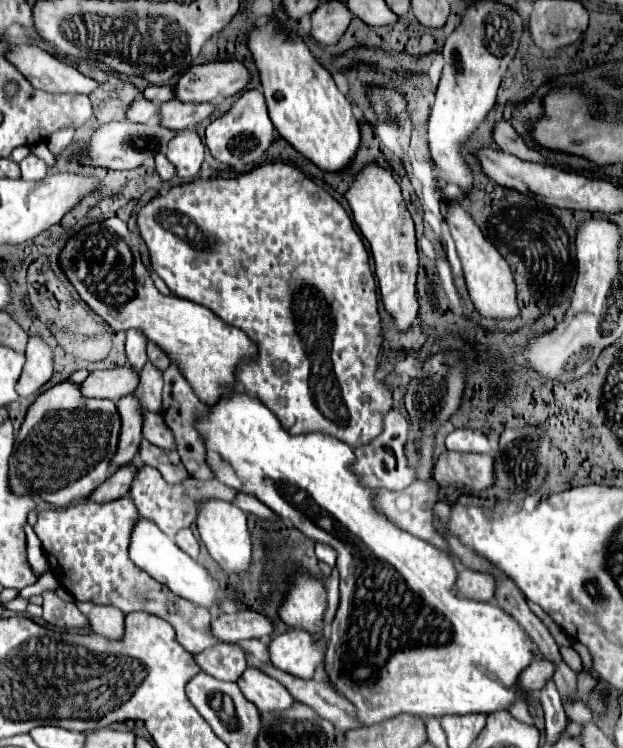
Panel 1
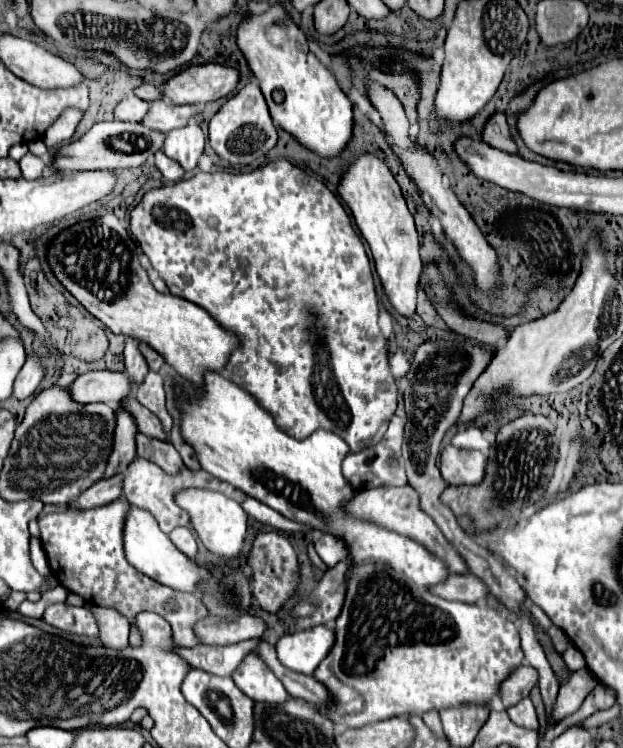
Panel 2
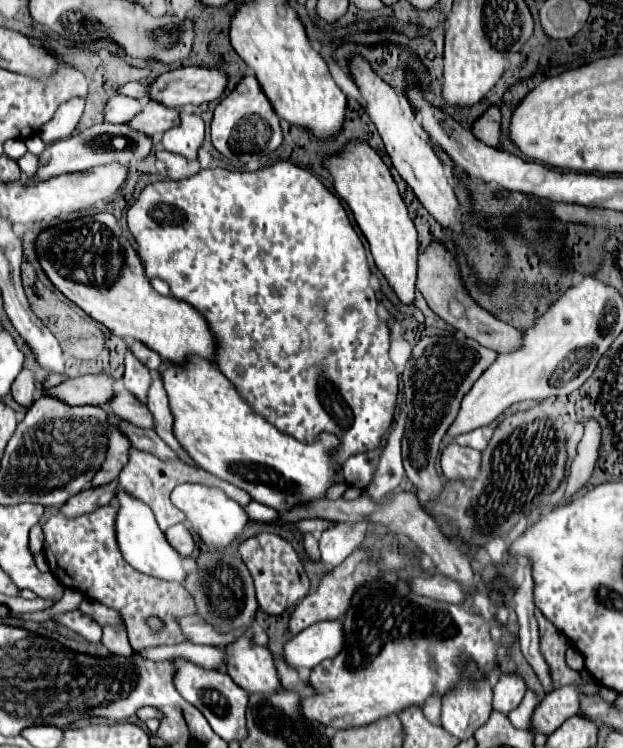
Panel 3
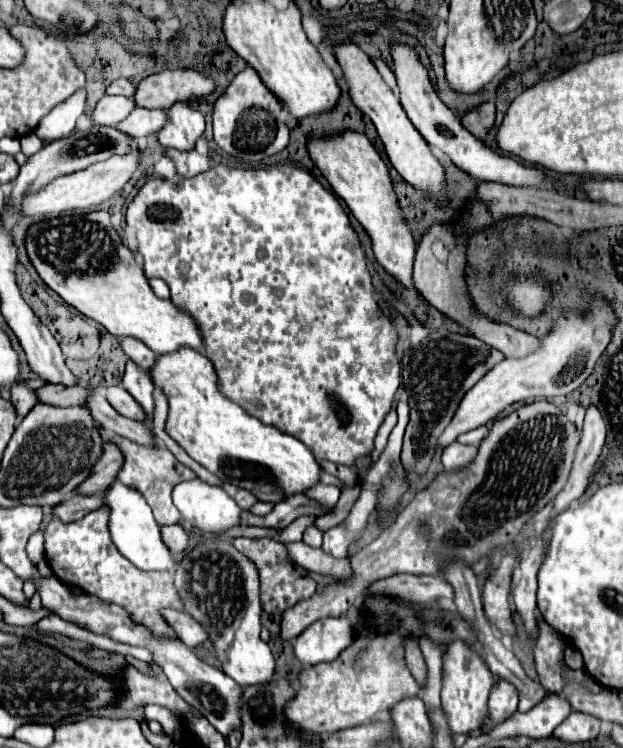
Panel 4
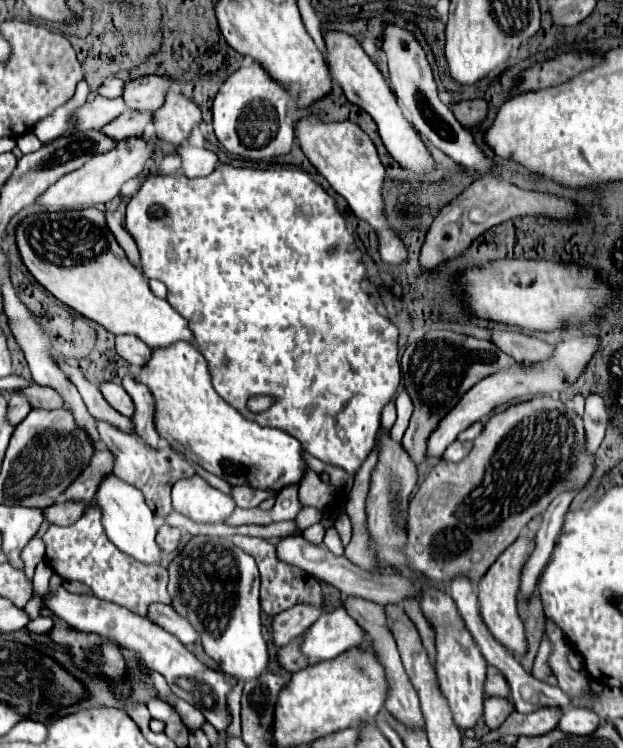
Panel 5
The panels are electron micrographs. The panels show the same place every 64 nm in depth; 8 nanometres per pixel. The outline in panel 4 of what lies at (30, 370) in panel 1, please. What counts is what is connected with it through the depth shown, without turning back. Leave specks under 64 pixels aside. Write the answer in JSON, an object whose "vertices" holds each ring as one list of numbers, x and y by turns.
{"vertices":[[22,382,12,384,12,404,18,412,18,418,24,418,32,410,32,406,36,406,36,402,36,392,32,388]]}

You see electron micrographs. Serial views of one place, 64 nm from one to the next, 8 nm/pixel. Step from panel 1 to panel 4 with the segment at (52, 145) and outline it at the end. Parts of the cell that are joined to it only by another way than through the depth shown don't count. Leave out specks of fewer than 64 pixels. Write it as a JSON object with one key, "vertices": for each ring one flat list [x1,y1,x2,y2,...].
{"vertices":[[80,92,80,98,70,98,68,108,54,108,54,112,50,112,44,122,40,122,40,126,36,128,36,134,42,138,42,142,52,142,58,138,64,138,66,134,70,134,76,128,76,120,84,114,84,102,86,102,86,92]]}

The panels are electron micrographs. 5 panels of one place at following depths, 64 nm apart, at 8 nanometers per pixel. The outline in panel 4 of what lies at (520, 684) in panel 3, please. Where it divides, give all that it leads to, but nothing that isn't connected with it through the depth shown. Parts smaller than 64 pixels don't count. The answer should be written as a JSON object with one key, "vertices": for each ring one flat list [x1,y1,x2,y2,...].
{"vertices":[[498,680,490,692,488,700,488,714,494,724,508,720,518,708,518,692,516,686,508,680]]}

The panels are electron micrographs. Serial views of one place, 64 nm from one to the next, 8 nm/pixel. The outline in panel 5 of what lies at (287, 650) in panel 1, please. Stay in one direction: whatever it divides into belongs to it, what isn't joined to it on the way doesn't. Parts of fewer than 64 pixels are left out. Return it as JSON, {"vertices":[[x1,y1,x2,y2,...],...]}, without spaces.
{"vertices":[[344,608,320,616,302,636,300,652,310,660,330,660,352,646,362,646,362,628]]}

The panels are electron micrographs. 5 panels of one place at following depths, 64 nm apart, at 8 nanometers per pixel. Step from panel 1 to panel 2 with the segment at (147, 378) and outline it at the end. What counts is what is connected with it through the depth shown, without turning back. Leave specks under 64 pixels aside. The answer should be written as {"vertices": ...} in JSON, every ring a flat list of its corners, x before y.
{"vertices":[[148,370,146,380,134,390,134,398,138,402,142,402,150,412,154,412,160,418,160,422,164,424,166,434,170,434,172,420,170,420,170,414,166,412,166,396,164,396,164,388,162,388,162,376]]}

